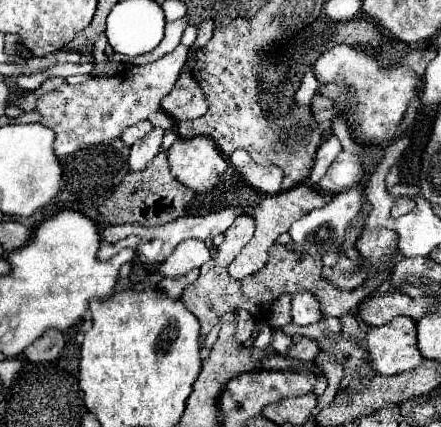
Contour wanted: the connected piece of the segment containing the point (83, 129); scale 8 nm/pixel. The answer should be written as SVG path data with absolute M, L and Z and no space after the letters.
M180 44L174 52L162 56L160 60L146 66L134 66L116 78L92 76L82 84L62 84L56 90L44 94L34 110L42 116L40 124L52 128L56 134L54 154L62 158L80 148L118 138L124 128L146 120L152 112L160 110L160 100L174 88L186 58L188 48Z

